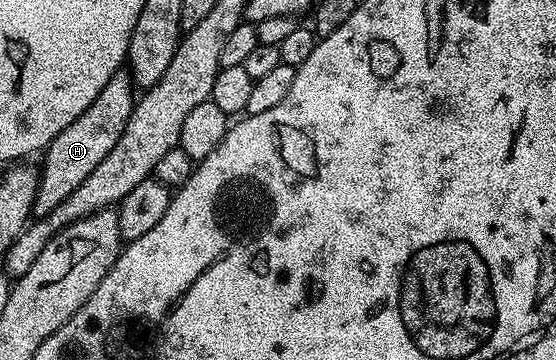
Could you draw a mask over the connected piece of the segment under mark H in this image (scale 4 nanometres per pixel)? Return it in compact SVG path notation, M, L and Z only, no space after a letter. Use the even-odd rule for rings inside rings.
M120 70L105 82L105 90L93 98L93 102L82 112L57 138L53 138L42 153L43 164L39 168L39 185L37 186L37 198L33 202L33 213L36 217L48 216L97 166L105 159L105 154L117 146L117 138L125 134L125 126L135 109L137 89L132 81L130 71Z

